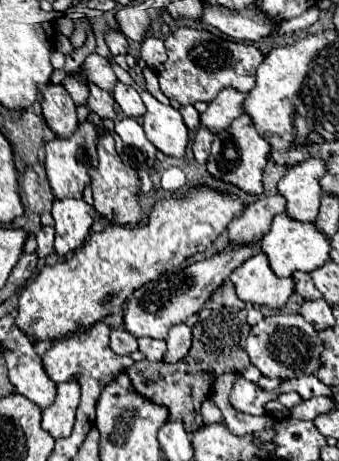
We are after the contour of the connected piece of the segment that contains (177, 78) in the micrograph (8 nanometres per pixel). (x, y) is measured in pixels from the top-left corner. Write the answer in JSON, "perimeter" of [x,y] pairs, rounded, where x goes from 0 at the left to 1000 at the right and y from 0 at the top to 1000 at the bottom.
{"perimeter":[[[522,61],[493,87],[493,134],[487,152],[469,161],[475,195],[493,213],[522,217],[528,226],[575,226],[575,221],[622,221],[658,191],[699,191],[711,200],[735,200],[752,187],[758,143],[776,134],[776,117],[723,91],[652,87],[622,69],[593,69],[569,61]]]}

